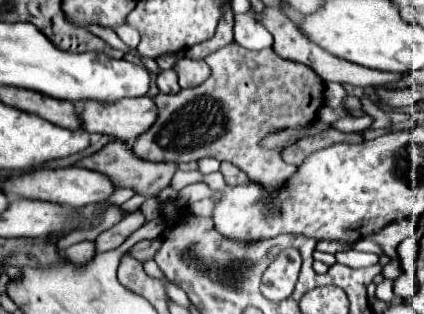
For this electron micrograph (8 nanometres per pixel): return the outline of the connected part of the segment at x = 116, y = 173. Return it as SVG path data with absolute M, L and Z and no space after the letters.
M113 140L109 142L105 148L101 148L97 154L89 156L89 158L83 158L81 162L77 162L77 166L81 168L89 168L89 170L95 170L95 172L101 172L105 174L117 188L123 188L123 186L129 186L133 188L137 194L143 194L145 198L155 198L155 194L169 186L171 184L171 178L177 170L177 164L171 164L171 162L147 162L147 160L141 160L137 158L123 142L119 140Z

